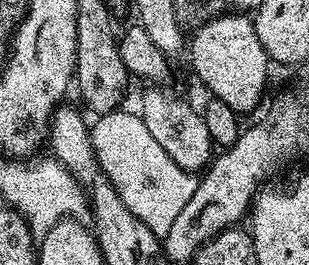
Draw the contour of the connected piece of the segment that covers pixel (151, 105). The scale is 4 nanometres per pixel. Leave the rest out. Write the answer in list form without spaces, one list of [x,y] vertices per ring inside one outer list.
[[[148,87],[148,90],[140,97],[138,112],[140,118],[146,123],[146,131],[154,135],[161,147],[182,167],[187,173],[199,174],[208,168],[214,156],[214,146],[210,139],[210,131],[204,122],[203,112],[196,109],[188,101],[183,101],[176,93],[171,93],[164,87]]]

